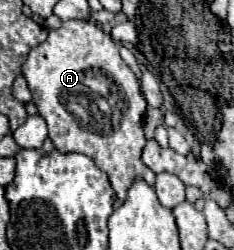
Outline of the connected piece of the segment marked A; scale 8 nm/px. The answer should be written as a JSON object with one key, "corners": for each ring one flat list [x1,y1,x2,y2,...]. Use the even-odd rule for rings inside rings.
{"corners":[[69,20,57,30,49,30,47,40,29,52,23,64,23,76,57,150,79,152,93,158,95,164,107,172,119,200,125,200,137,176,149,186,155,184,155,174,147,166,143,168,141,162,141,150,145,146,141,122,147,110,141,82,121,60,119,46,105,36,101,28,87,20],[91,80,115,80,111,86,111,92,115,90,115,108,109,118,105,116,107,112,99,108,99,100,109,96,99,94,101,88,91,84]]}

